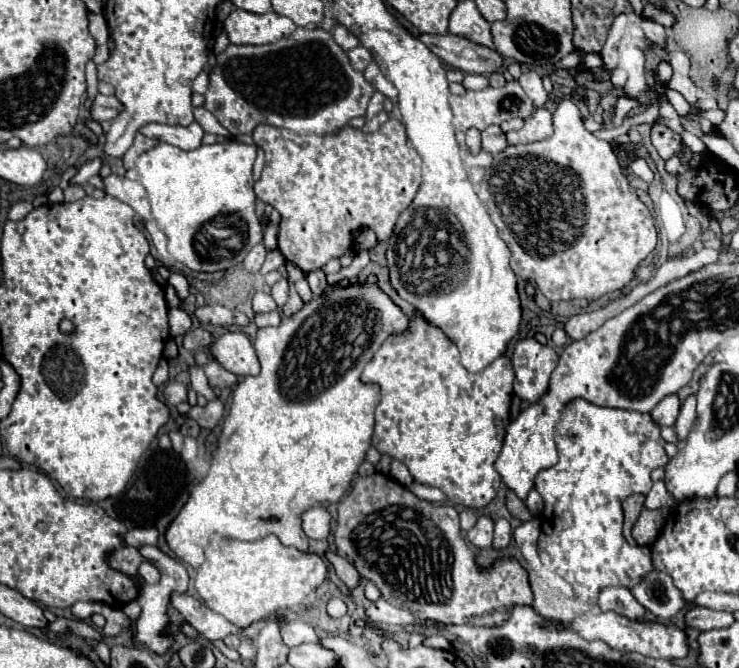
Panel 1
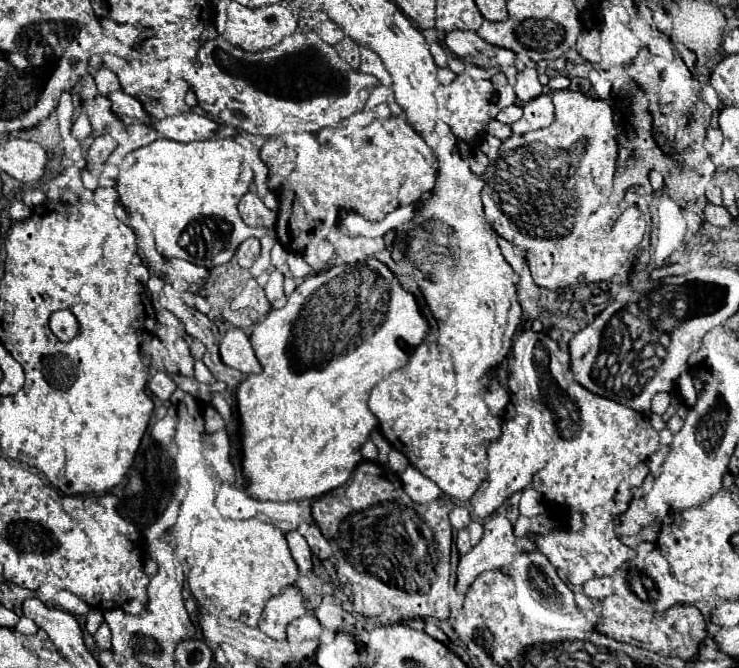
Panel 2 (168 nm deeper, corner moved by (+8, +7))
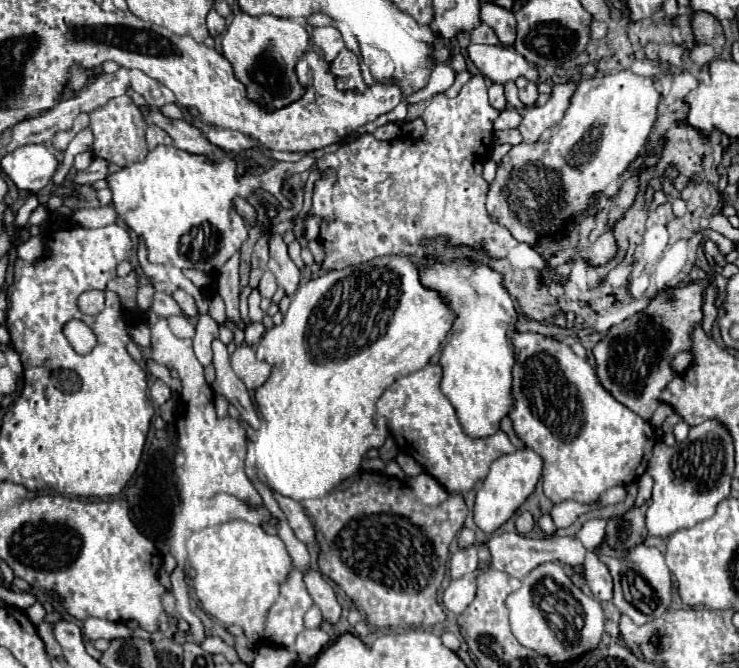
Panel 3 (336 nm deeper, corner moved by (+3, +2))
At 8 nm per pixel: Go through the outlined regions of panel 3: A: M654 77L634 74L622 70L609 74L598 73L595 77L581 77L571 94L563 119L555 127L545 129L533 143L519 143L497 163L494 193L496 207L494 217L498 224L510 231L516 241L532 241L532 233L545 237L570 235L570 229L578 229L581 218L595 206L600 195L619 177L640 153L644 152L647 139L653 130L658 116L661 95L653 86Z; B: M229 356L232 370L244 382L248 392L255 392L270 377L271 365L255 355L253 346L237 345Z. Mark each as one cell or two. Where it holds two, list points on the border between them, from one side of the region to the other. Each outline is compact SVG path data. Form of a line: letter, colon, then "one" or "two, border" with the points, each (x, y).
A: one
B: one

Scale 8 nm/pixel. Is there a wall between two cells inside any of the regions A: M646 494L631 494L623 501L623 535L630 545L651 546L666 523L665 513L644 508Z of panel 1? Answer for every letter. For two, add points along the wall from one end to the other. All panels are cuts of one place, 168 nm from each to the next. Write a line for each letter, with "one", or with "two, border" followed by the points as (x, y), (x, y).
A: two, border (644, 508), (631, 527), (631, 536), (636, 543)

